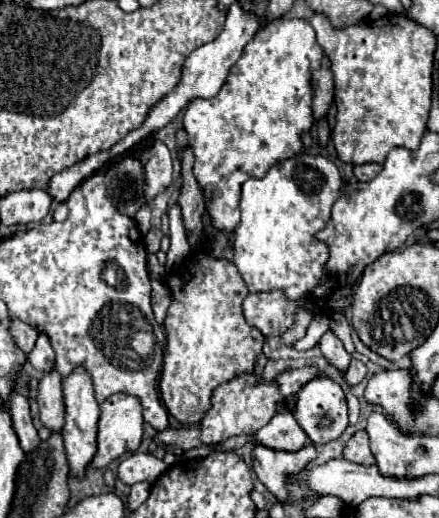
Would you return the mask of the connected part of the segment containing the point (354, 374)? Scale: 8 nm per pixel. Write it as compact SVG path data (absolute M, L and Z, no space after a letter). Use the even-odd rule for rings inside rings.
M353 359L351 365L347 367L347 371L343 371L343 379L349 387L355 387L357 383L361 383L365 375L367 375L367 367L359 359Z

